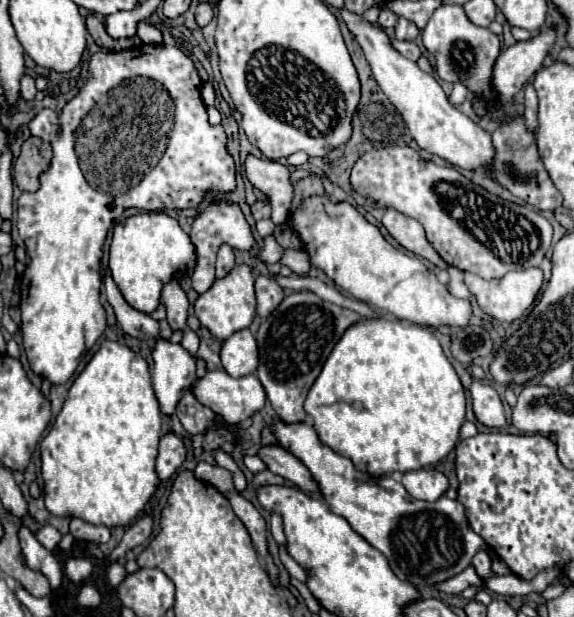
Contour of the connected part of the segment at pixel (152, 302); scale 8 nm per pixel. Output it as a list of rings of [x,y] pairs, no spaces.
[[[141,212],[113,230],[109,248],[109,270],[123,298],[139,312],[151,314],[161,304],[161,290],[171,278],[181,280],[197,262],[195,246],[179,222],[165,212]]]

